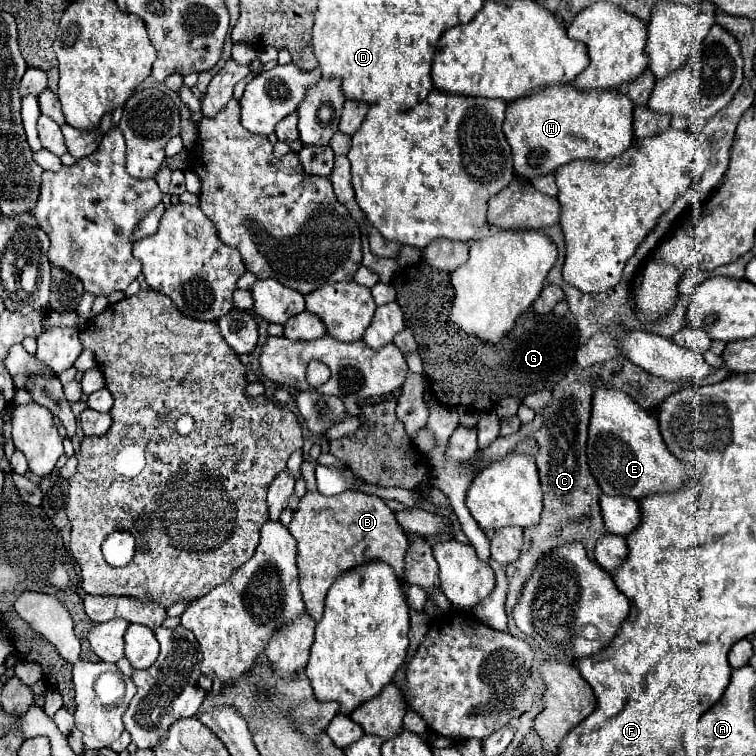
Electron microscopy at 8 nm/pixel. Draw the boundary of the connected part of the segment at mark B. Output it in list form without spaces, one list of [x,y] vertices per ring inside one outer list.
[[[349,489],[333,497],[321,495],[319,491],[307,491],[299,499],[299,507],[293,511],[289,531],[297,541],[297,567],[303,603],[315,621],[323,615],[323,601],[331,583],[351,567],[371,559],[381,559],[395,569],[397,577],[403,577],[407,535],[399,527],[395,513],[377,495],[357,489]]]

